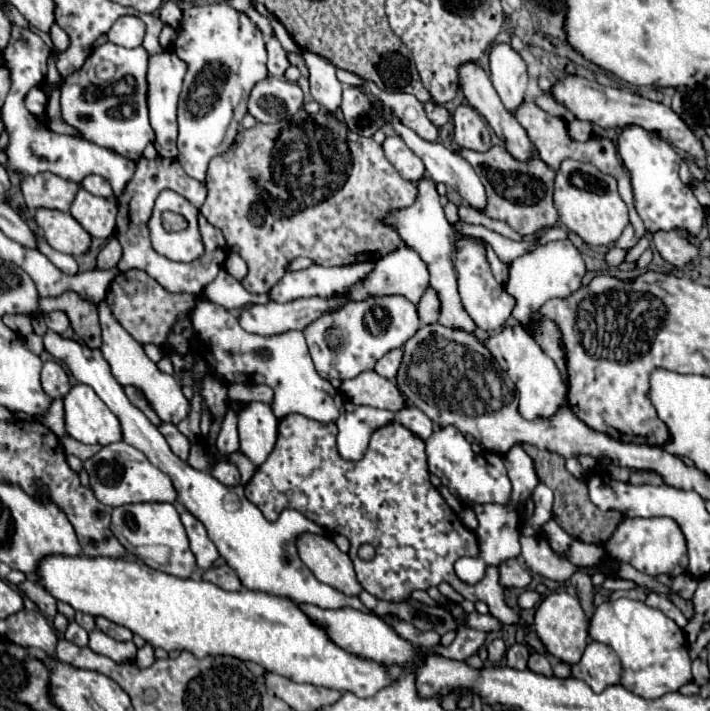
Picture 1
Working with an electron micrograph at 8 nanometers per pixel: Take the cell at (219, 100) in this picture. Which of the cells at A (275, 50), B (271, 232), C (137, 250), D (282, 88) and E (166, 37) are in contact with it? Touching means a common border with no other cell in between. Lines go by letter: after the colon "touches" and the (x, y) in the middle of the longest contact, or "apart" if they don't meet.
A: touches (267, 56)
B: touches (218, 154)
C: touches (186, 173)
D: touches (251, 90)
E: touches (176, 37)

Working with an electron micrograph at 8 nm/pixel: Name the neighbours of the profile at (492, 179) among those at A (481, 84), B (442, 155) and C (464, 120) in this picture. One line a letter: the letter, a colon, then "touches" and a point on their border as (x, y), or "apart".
A: touches (512, 155)
B: touches (478, 178)
C: touches (476, 150)

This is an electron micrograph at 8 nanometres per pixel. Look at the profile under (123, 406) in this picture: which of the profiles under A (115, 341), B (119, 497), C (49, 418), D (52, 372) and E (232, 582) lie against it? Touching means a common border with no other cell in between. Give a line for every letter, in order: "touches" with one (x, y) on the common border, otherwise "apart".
A: touches (110, 369)
B: touches (154, 466)
C: apart
D: touches (60, 362)
E: touches (235, 573)

